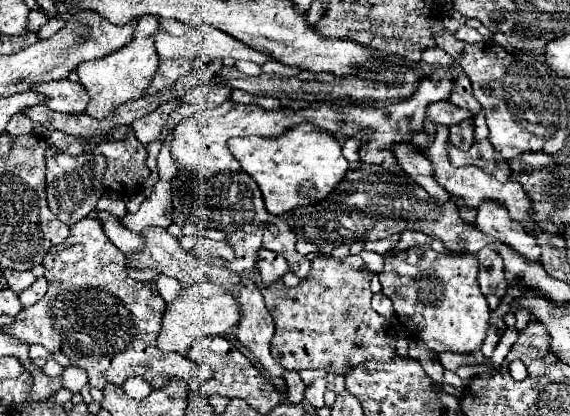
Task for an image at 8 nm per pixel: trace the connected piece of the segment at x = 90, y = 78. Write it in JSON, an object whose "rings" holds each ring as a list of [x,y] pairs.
{"rings":[[[143,16],[137,24],[137,38],[133,42],[129,42],[129,46],[117,50],[115,54],[101,58],[101,60],[85,62],[85,64],[77,66],[79,82],[85,86],[89,98],[91,98],[85,114],[93,116],[95,120],[103,120],[121,104],[125,104],[129,100],[139,100],[145,94],[145,90],[149,88],[149,82],[159,66],[159,58],[157,58],[157,52],[153,46],[155,30],[157,30],[157,20],[153,16]]]}

